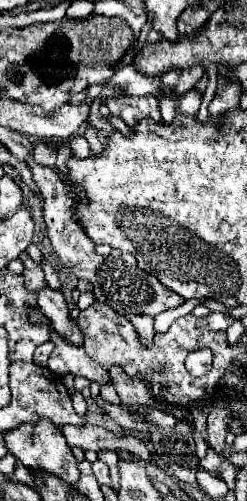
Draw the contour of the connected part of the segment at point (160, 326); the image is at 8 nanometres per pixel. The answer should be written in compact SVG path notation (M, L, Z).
M197 299L186 300L177 308L166 310L154 317L154 329L159 333L164 333L171 324L178 318L190 314L192 309L200 303Z

